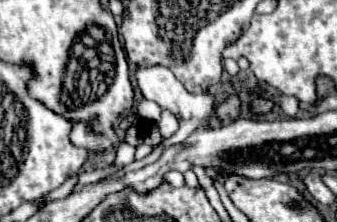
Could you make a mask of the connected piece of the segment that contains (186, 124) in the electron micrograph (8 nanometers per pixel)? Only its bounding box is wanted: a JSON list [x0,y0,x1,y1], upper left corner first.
[106,66,213,178]

